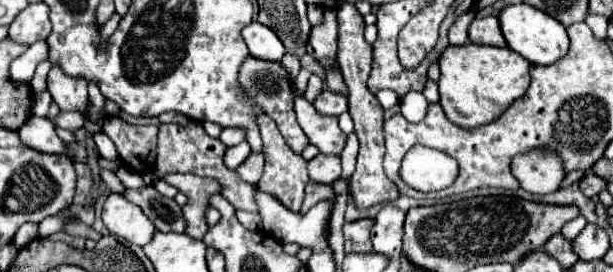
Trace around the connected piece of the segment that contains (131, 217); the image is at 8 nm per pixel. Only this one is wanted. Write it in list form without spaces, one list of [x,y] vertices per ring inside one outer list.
[[[110,194],[106,198],[102,220],[112,234],[138,246],[146,246],[152,240],[152,234],[156,232],[156,228],[144,216],[144,212],[120,194]]]

